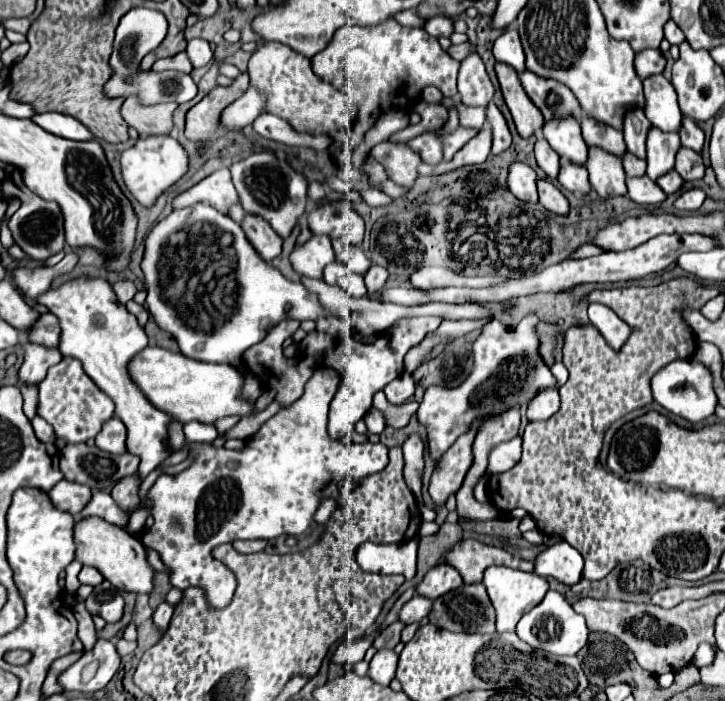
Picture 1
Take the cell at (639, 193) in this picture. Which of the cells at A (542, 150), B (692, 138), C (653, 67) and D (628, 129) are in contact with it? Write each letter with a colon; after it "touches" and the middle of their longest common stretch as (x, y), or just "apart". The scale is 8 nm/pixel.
A: apart
B: apart
C: apart
D: apart

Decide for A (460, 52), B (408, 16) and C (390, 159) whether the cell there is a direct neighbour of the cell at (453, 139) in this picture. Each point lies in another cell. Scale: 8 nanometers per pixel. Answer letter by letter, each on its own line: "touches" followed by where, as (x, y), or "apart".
A: apart
B: apart
C: apart

